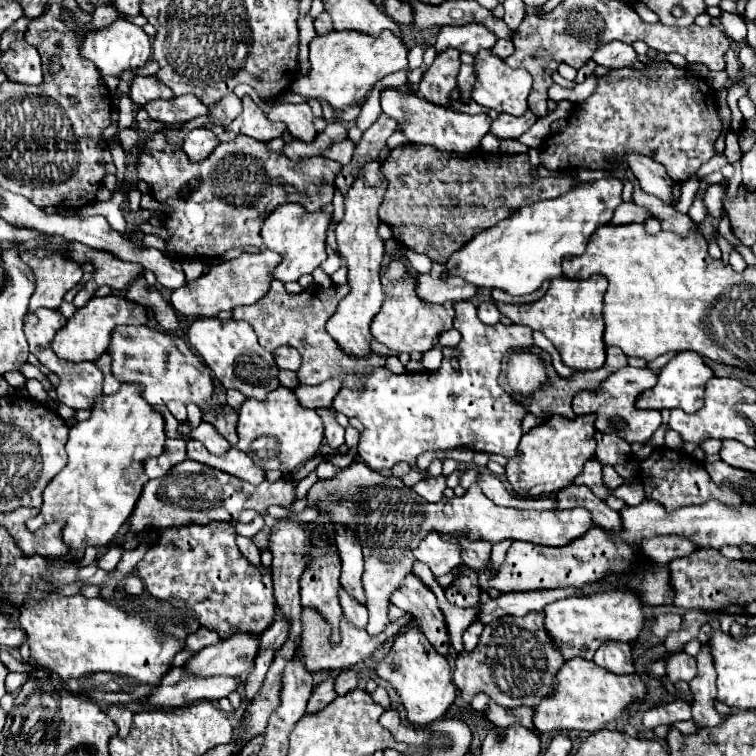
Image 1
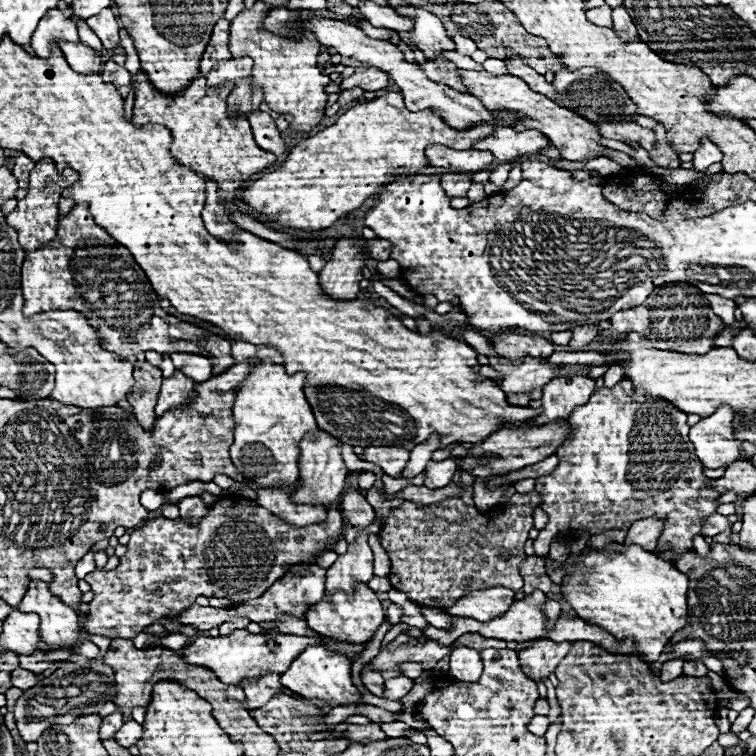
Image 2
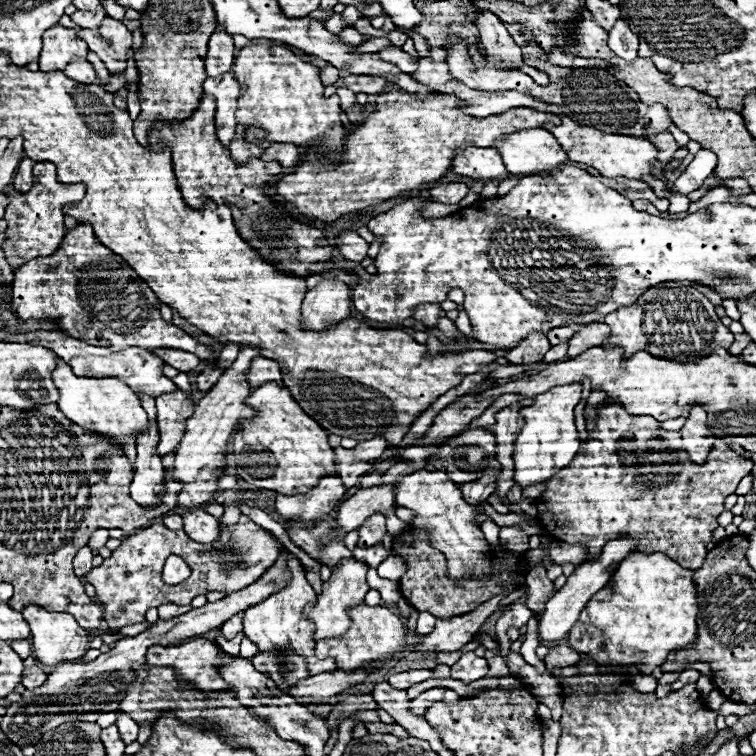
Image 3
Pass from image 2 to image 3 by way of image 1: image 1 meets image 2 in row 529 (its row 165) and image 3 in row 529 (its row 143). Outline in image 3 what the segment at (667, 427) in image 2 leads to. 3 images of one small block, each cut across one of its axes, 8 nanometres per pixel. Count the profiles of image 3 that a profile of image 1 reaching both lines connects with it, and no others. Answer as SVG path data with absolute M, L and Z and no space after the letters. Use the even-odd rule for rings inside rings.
M608 400L598 408L598 424L596 424L596 430L592 434L588 434L588 442L586 446L572 458L572 462L558 470L556 476L552 476L548 482L546 482L546 492L538 498L538 520L542 522L544 530L550 532L556 540L562 540L562 542L568 542L568 544L582 544L586 546L586 562L592 562L596 560L600 554L602 554L602 548L606 542L610 540L616 540L620 538L622 534L628 534L630 538L636 538L640 540L638 546L634 548L634 552L644 552L644 554L654 554L654 552L662 552L666 556L670 556L674 562L678 562L680 566L686 566L686 568L692 568L692 570L698 570L702 564L704 564L704 558L706 558L706 544L712 540L712 532L718 528L718 516L720 512L724 510L724 498L732 492L736 492L736 486L738 482L748 476L752 472L752 460L748 458L740 458L731 449L725 450L725 447L713 449L708 456L704 464L692 464L686 456L686 452L682 448L678 450L670 450L670 448L664 448L664 450L658 450L658 436L666 430L660 428L660 424L654 420L654 418L632 418L626 410L620 410L620 406L608 406Z

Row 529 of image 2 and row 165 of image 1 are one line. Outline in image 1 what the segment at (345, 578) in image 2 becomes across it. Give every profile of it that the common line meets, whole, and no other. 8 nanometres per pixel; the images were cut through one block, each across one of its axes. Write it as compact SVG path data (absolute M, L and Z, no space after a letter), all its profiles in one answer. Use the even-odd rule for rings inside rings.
M378 162L366 164L360 170L360 176L350 186L350 190L348 190L348 194L344 198L346 212L344 212L344 218L336 226L338 254L346 262L350 294L344 300L340 300L336 312L326 322L326 332L340 344L340 348L350 358L364 358L364 356L368 356L372 352L370 350L370 342L372 342L370 322L372 322L372 318L376 316L376 312L380 310L380 306L384 302L384 290L382 290L380 274L378 274L380 272L380 262L382 262L382 256L384 256L384 242L378 238L376 228L380 224L378 206L384 200L386 186L388 184L386 184L386 180L384 180L384 176L380 172L380 164Z

